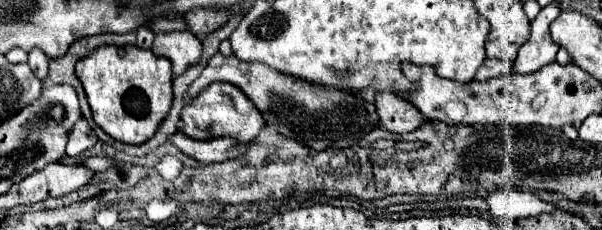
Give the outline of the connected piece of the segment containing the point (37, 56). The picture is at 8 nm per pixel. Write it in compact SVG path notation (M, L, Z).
M33 48L31 52L29 52L29 66L31 66L31 70L35 72L35 76L37 78L41 78L41 80L45 80L47 78L47 72L49 72L49 58L39 50L39 48Z

